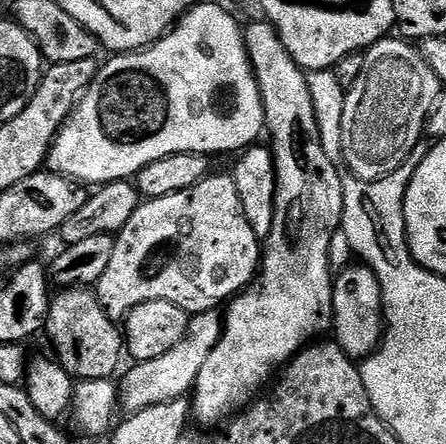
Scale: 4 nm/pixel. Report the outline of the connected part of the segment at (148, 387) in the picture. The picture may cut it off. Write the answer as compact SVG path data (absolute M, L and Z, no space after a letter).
M221 312L195 313L190 317L190 326L186 329L184 339L172 347L164 355L156 355L156 359L148 359L131 364L126 374L121 374L120 405L127 414L144 411L144 407L152 407L156 403L171 401L177 397L186 397L193 390L196 379L200 375L200 367L208 360L208 355L220 341L224 317Z

